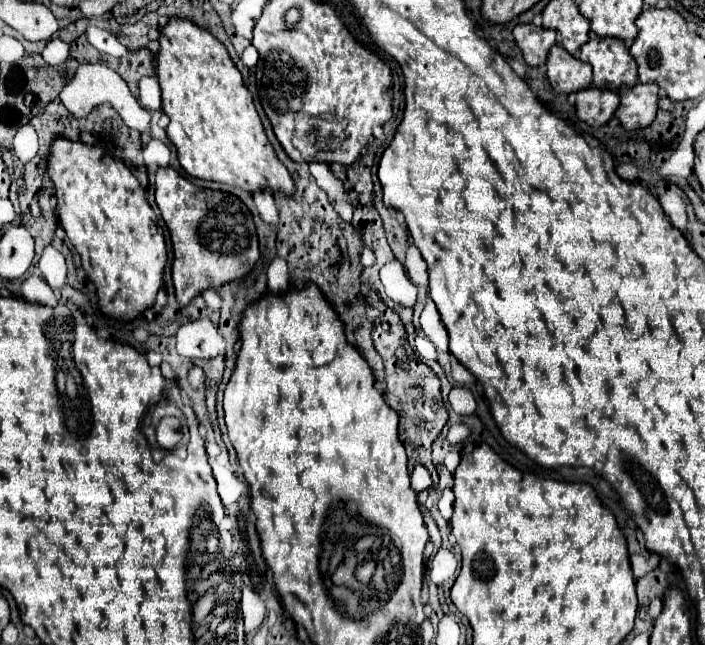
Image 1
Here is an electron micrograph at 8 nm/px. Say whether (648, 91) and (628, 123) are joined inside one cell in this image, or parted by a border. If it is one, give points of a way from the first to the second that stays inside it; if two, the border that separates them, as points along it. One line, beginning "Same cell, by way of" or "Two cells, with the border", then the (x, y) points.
Same cell, by way of (624, 117)

